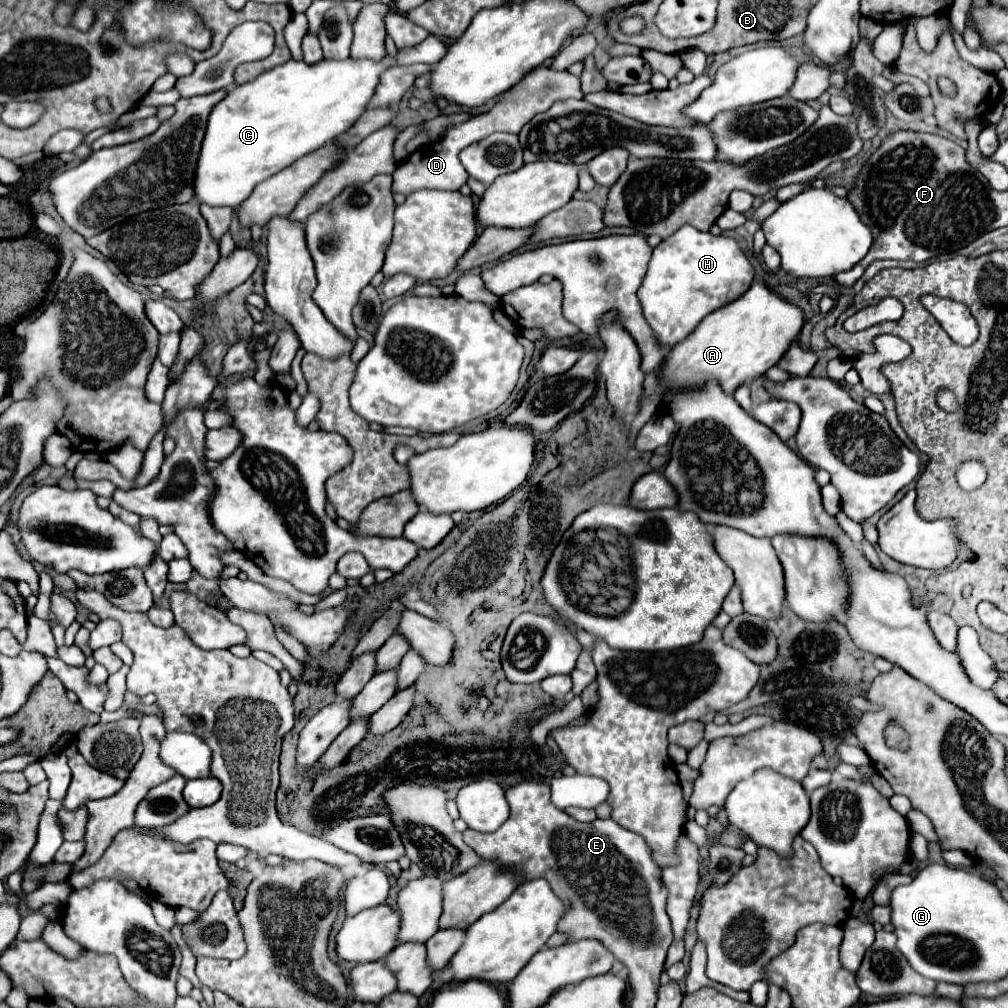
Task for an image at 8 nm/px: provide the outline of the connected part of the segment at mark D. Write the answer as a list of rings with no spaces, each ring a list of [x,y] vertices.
[[[546,64],[540,66],[540,68],[534,68],[514,88],[504,92],[504,98],[498,104],[494,104],[492,110],[488,110],[484,114],[476,114],[468,122],[450,126],[444,138],[422,146],[422,150],[412,152],[404,162],[400,162],[398,168],[392,174],[392,178],[394,178],[392,192],[408,196],[410,192],[420,190],[420,188],[460,190],[460,186],[468,178],[468,172],[462,168],[462,162],[458,160],[458,154],[468,144],[478,142],[478,140],[482,140],[482,138],[486,138],[486,136],[490,136],[494,132],[518,134],[528,120],[532,120],[540,112],[546,112],[556,100],[566,100],[566,98],[582,98],[580,78],[578,76],[572,76],[566,70],[564,72],[556,72],[556,70],[548,68]]]

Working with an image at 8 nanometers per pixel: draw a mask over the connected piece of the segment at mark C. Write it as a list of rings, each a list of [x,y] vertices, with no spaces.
[[[428,36],[418,46],[398,52],[394,58],[386,56],[380,62],[348,58],[348,60],[322,60],[314,66],[308,66],[306,62],[288,60],[286,64],[262,72],[252,82],[234,86],[226,94],[226,98],[210,112],[208,130],[198,154],[198,168],[194,170],[194,200],[198,204],[208,204],[208,206],[236,208],[242,200],[250,196],[256,184],[280,172],[282,168],[290,166],[294,160],[310,154],[312,150],[318,150],[320,146],[332,142],[336,136],[344,134],[364,112],[378,84],[378,76],[386,68],[394,64],[414,64],[414,62],[436,64],[444,54],[446,54],[444,42],[436,36]]]

